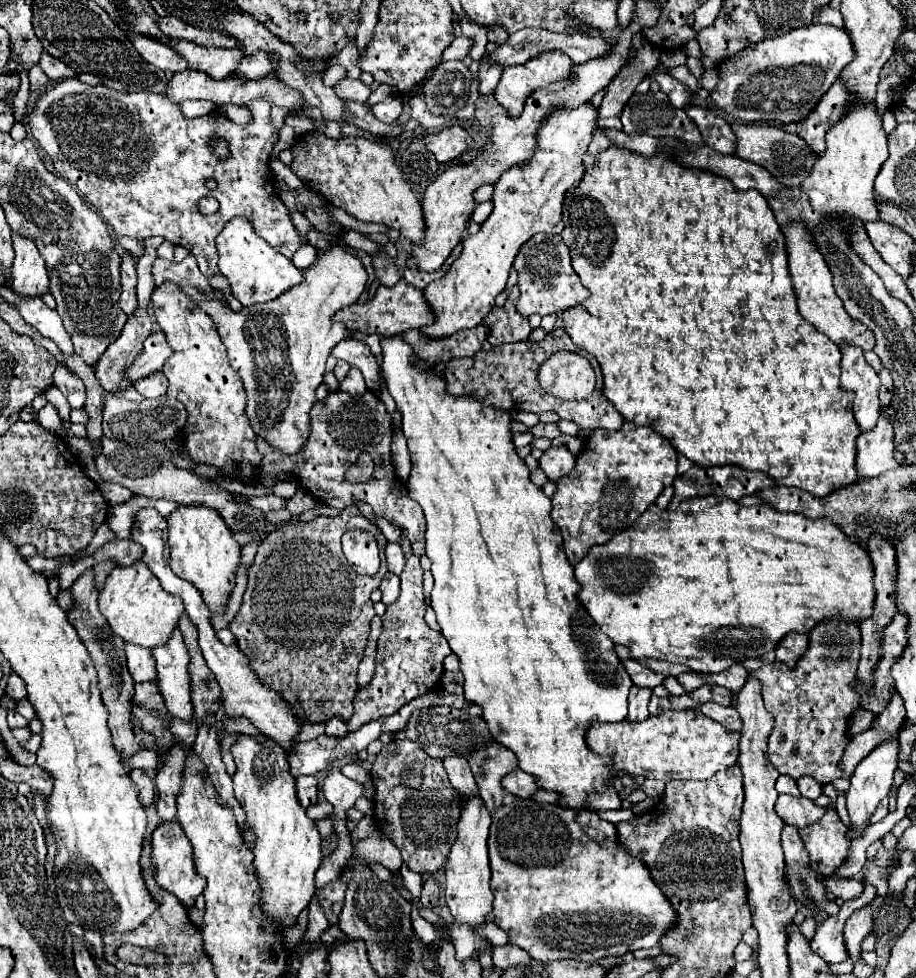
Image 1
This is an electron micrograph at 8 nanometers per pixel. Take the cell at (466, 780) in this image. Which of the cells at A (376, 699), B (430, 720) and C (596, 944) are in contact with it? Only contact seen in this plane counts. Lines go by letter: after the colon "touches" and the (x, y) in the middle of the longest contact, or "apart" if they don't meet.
A: apart
B: touches (456, 755)
C: touches (473, 777)

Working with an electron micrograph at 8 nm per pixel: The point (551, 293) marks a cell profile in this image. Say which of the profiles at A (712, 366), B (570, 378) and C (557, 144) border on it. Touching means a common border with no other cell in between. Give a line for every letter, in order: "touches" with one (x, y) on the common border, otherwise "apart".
A: touches (575, 273)
B: apart
C: touches (529, 238)

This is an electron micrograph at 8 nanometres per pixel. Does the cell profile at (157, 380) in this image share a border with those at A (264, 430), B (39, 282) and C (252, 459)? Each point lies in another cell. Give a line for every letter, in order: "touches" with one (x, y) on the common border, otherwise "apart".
A: apart
B: apart
C: touches (166, 382)

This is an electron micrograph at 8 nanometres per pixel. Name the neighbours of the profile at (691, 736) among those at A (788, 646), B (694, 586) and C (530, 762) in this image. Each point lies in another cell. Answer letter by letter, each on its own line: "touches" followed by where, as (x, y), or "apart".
A: apart
B: apart
C: touches (586, 741)

